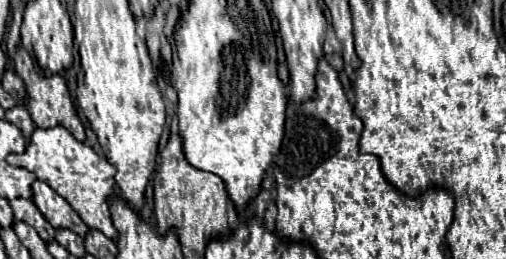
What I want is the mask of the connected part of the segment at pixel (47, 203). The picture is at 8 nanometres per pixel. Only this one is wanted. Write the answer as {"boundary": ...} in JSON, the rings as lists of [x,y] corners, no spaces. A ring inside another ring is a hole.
{"boundary":[[[35,180],[31,190],[33,190],[35,206],[49,220],[49,224],[53,228],[69,228],[79,236],[87,234],[87,226],[83,224],[79,214],[67,204],[65,198],[61,198],[57,192],[53,192],[45,182]]]}

